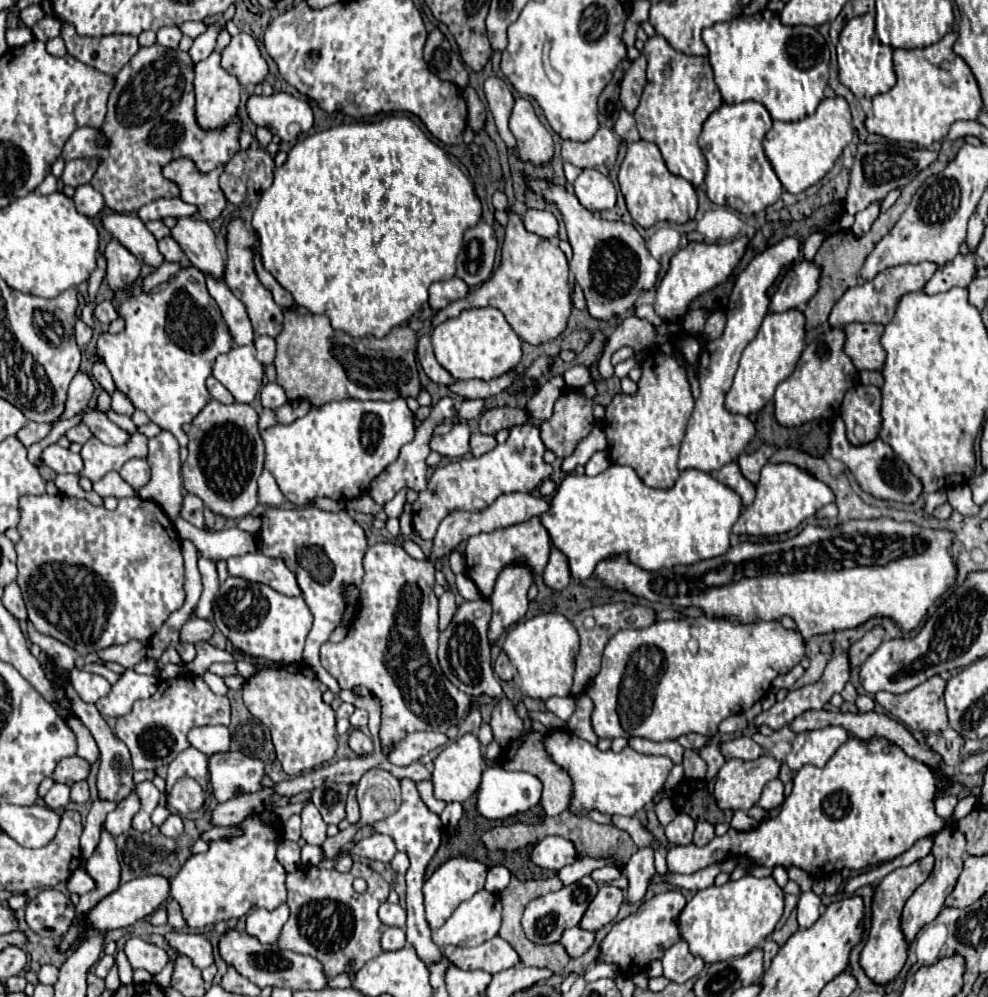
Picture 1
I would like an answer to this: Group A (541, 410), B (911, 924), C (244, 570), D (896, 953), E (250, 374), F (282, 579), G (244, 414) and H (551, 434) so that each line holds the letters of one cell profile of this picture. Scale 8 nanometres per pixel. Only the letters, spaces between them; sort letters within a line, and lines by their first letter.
A
B
C F
D
E
G
H

